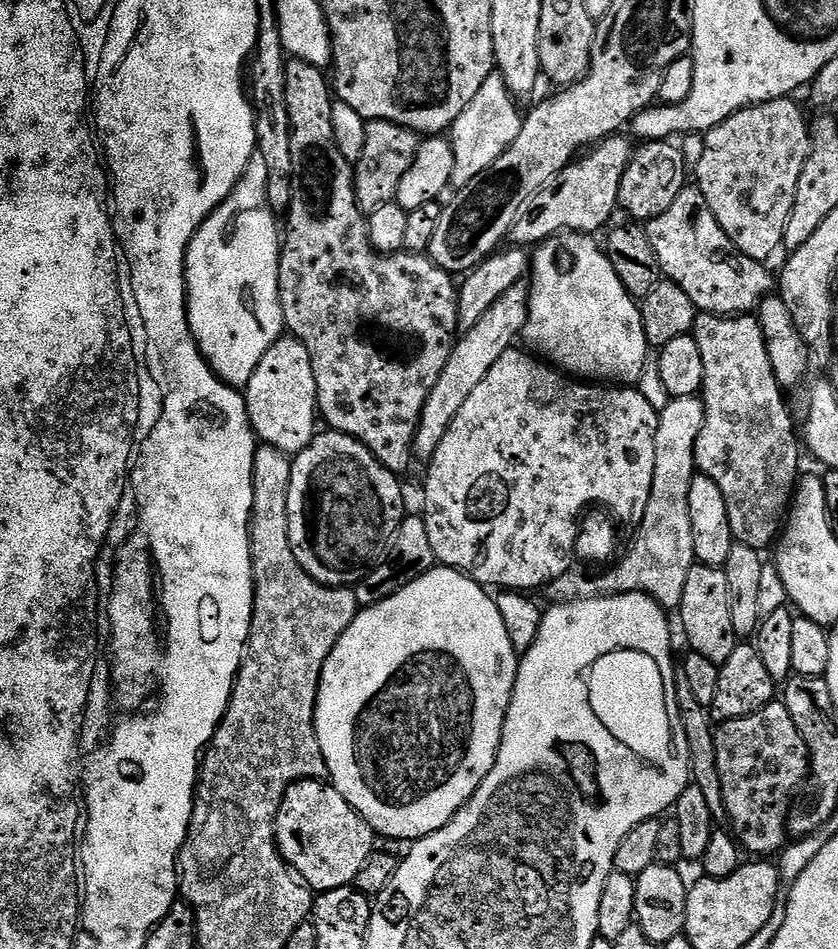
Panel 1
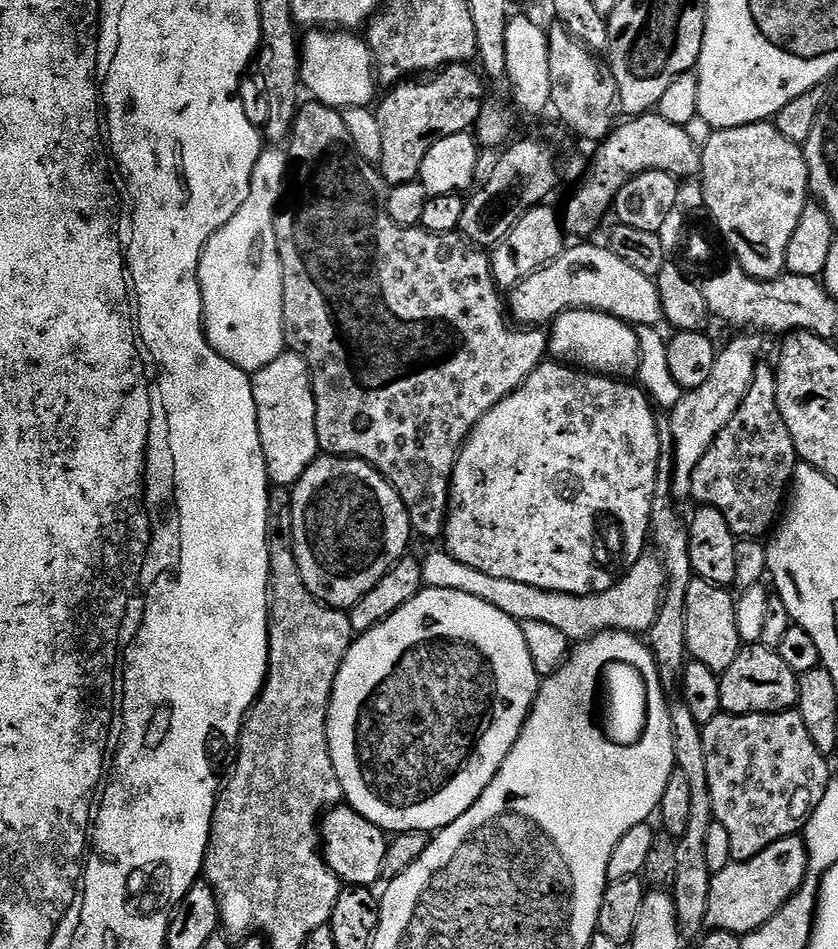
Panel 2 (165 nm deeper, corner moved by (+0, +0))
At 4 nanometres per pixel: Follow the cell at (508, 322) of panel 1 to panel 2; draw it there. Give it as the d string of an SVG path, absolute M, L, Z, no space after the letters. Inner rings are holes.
M576 242L576 245L565 247L564 251L560 253L558 258L554 258L554 262L544 265L539 268L534 274L527 276L524 281L517 284L515 288L511 289L506 296L506 311L513 321L520 326L548 326L551 325L553 320L557 320L564 312L571 312L577 308L585 308L591 312L608 312L614 318L618 318L622 322L631 324L633 326L642 325L657 327L664 320L664 310L662 308L662 298L658 298L658 286L655 279L646 274L642 274L638 270L634 270L634 266L630 266L623 258L618 258L618 254L612 252L611 247L600 244L588 244L592 242Z

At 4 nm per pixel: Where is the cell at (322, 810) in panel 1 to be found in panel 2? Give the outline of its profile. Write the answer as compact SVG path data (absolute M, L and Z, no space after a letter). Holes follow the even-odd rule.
M347 806L328 809L319 829L324 860L341 882L348 886L372 886L383 877L382 862L389 841L384 829Z

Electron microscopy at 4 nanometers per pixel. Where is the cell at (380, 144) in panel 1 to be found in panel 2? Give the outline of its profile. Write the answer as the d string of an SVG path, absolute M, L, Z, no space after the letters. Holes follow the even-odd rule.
M449 64L427 78L409 78L395 85L384 101L379 101L380 108L375 109L378 127L382 129L382 158L378 171L385 185L417 179L422 158L426 158L434 142L450 138L450 134L472 130L484 108L485 84L481 73L473 68L468 64Z

